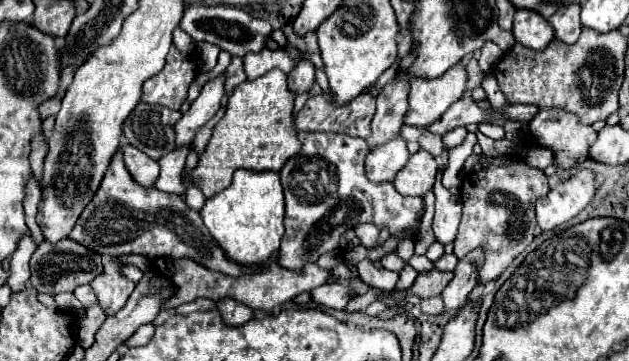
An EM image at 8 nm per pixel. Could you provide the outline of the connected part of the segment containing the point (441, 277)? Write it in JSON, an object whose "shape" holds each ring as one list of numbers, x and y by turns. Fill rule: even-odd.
{"shape":[[432,269,432,271,428,271,428,273,418,273,414,285,412,285,408,291,388,293,388,295,394,297,394,299,398,299,398,301,402,301,406,293,418,295,418,297,422,297,422,299,438,296,442,293,444,285,448,285,450,277,452,277,452,272,438,271,438,269]]}

